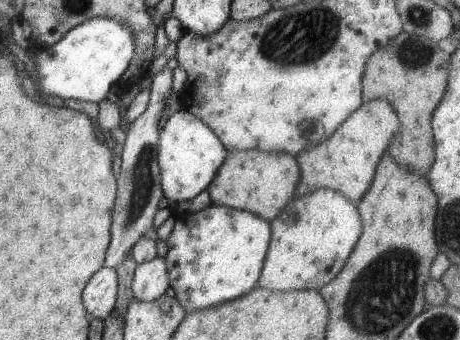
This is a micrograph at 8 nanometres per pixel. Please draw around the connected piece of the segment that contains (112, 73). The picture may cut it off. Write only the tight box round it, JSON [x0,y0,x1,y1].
[35,18,134,104]

